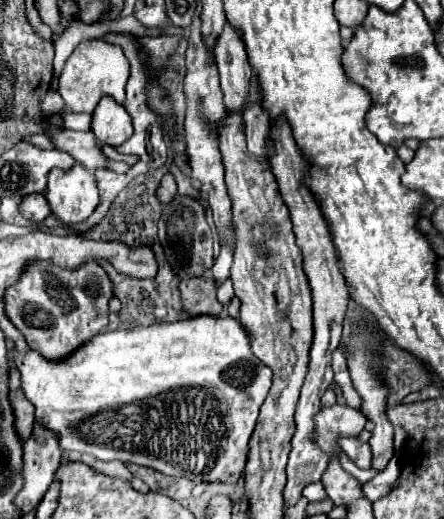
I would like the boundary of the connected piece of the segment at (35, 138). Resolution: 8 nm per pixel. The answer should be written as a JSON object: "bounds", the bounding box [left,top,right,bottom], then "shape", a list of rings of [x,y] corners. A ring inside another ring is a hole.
{"bounds":[23,134,54,149],"shape":[[[35,134],[23,138],[25,142],[30,142],[42,149],[54,149],[50,139],[45,134]]]}

